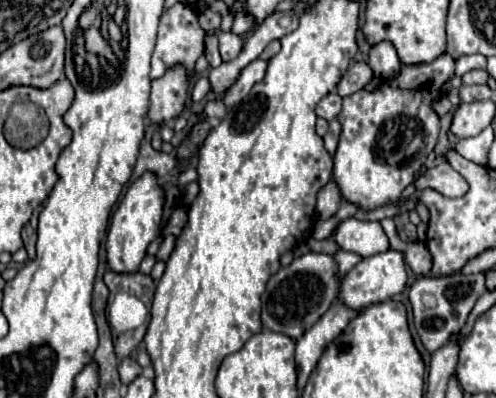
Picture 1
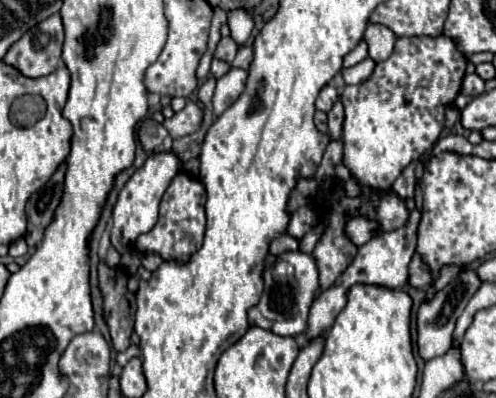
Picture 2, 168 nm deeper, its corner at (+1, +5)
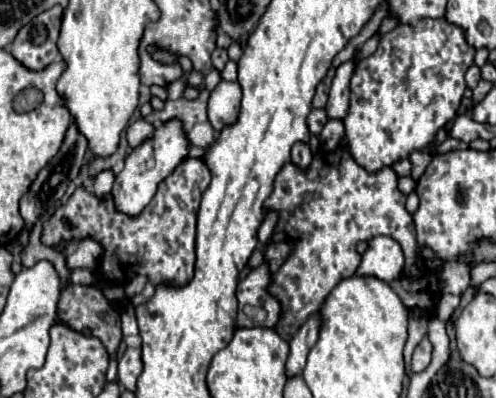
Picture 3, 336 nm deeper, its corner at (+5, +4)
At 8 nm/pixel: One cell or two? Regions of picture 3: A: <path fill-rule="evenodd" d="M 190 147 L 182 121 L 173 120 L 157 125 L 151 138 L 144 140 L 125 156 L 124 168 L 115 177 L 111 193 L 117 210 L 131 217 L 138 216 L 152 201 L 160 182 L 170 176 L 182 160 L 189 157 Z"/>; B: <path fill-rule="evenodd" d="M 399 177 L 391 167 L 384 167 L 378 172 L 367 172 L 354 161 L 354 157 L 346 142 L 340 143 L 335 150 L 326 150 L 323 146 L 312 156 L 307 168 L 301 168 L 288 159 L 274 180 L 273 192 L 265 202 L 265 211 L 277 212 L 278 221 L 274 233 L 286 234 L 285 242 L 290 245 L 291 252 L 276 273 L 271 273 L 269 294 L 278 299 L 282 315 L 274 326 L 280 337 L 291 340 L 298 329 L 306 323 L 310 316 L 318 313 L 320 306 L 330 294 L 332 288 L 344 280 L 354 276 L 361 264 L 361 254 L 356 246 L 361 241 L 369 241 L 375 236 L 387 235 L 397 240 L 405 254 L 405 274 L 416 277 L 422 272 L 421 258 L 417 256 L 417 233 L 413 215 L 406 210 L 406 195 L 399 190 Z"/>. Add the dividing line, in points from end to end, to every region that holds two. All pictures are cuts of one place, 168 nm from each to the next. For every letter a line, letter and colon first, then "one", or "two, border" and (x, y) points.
A: one
B: one

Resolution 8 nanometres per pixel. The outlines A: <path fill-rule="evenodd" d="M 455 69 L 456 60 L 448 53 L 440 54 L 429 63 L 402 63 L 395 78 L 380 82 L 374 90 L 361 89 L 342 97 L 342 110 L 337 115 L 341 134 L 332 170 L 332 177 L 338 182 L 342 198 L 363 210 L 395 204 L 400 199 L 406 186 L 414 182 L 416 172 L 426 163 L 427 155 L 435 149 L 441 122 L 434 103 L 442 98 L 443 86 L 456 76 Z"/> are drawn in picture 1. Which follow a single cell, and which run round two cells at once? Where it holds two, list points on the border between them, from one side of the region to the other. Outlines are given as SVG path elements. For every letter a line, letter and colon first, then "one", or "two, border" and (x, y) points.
A: one

